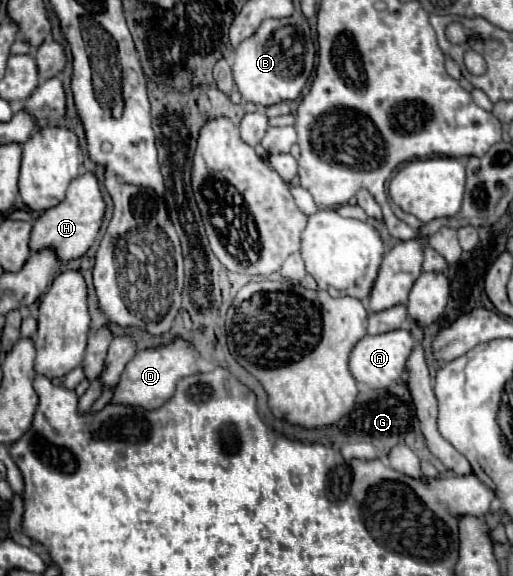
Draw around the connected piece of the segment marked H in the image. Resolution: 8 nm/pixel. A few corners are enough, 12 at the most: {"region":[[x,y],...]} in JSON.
{"region":[[95,173],[71,181],[43,211],[31,251],[55,247],[59,261],[95,243],[105,201]]}

